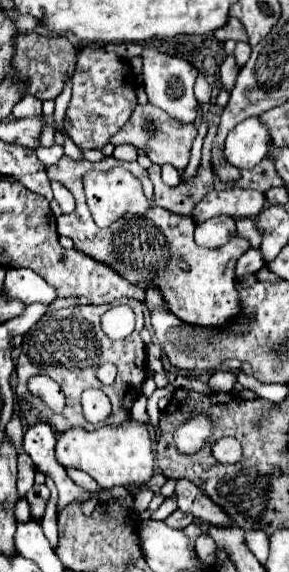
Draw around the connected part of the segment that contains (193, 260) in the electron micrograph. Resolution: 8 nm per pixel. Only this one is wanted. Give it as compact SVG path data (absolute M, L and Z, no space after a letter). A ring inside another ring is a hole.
M63 156L57 164L47 166L47 178L63 184L77 200L77 208L73 214L57 218L57 232L69 236L77 250L115 268L121 276L127 276L127 280L143 284L143 288L147 280L153 280L159 286L163 300L167 300L167 306L171 306L171 312L183 322L203 328L223 328L231 324L239 316L241 308L239 292L235 288L235 264L249 250L249 242L245 238L235 236L221 248L199 248L193 240L193 218L177 216L163 208L151 208L145 216L125 216L123 220L111 224L111 228L97 228L85 204L83 176L89 170L108 171L115 166L123 166L131 174L135 174L135 178L139 178L143 184L145 196L153 196L149 174L137 162L119 162L113 156L109 156L103 162L93 164L87 160L75 162L69 156ZM181 258L187 260L191 268L189 272L179 270L177 264Z

